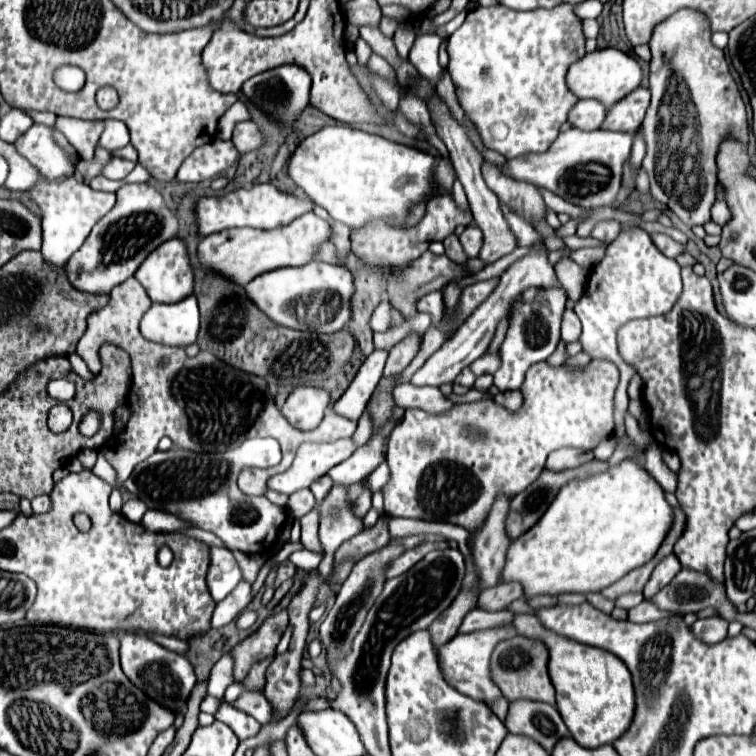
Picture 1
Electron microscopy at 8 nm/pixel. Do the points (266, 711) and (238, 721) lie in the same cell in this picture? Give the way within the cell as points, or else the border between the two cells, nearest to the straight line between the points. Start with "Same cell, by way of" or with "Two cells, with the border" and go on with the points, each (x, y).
Two cells, with the border (229, 703), (230, 706), (236, 707), (238, 710), (244, 711), (246, 714), (253, 716), (256, 720), (258, 720), (258, 722), (260, 722), (261, 725)

